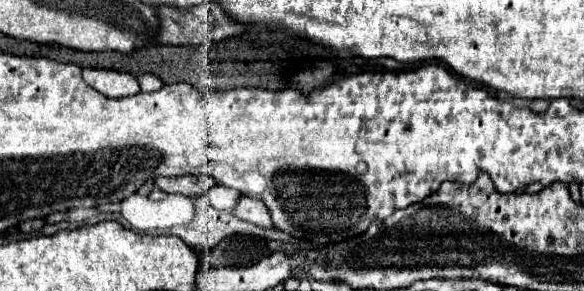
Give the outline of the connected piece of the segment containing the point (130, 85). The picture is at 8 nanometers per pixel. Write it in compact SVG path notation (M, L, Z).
M84 68L84 82L98 90L108 98L124 98L140 92L140 86L132 74L124 74L118 70L100 70L100 68Z

